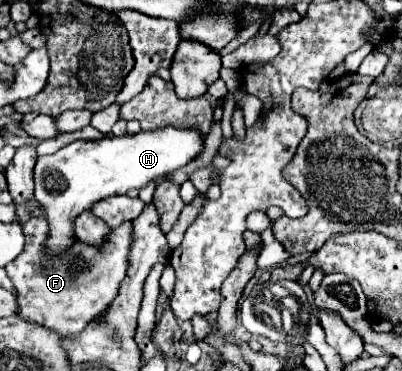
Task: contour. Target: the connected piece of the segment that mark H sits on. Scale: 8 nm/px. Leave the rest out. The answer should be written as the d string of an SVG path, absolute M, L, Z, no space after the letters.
M162 128L156 132L140 132L136 136L104 136L102 140L76 140L50 156L38 156L34 166L36 202L46 212L48 238L44 252L52 258L62 256L76 242L74 220L84 210L90 210L98 200L126 194L130 188L142 188L148 182L158 182L162 176L194 160L204 148L200 132L186 128Z

